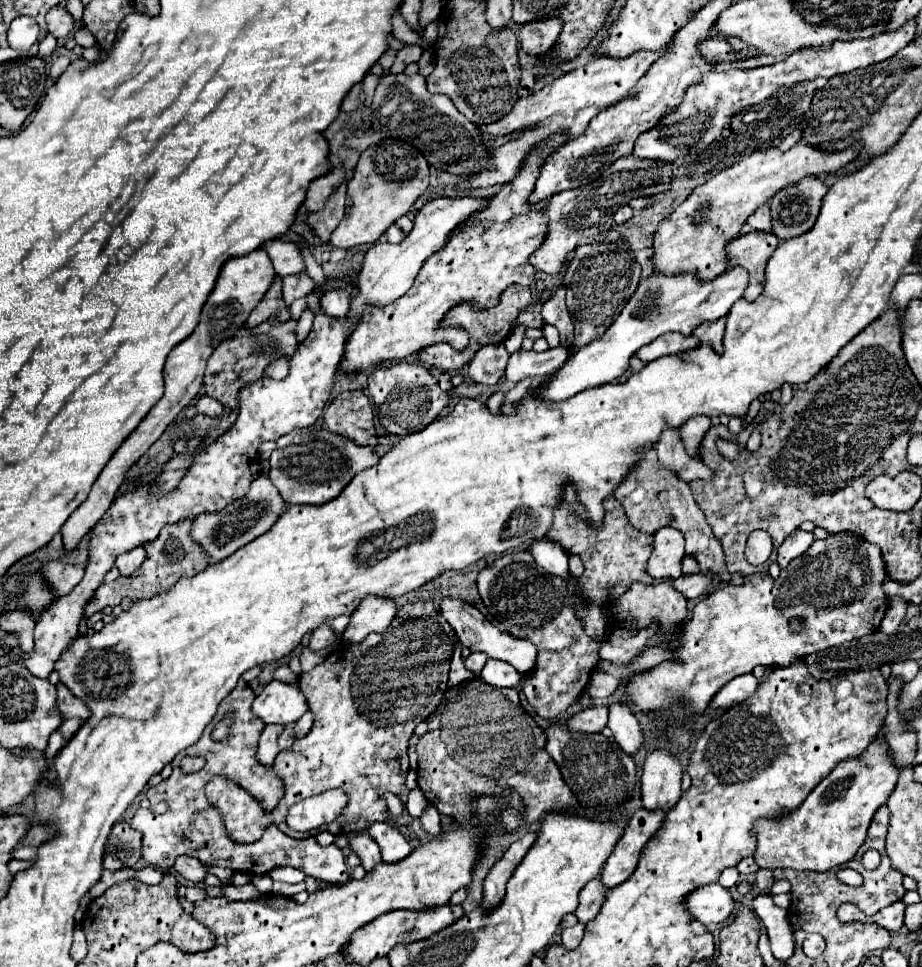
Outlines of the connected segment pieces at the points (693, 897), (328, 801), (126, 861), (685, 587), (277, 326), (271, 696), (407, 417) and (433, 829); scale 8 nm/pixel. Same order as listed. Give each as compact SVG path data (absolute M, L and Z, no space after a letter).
M706 884L684 896L682 906L692 920L702 924L718 924L728 920L735 912L735 900L720 884Z
M328 790L308 800L302 800L290 808L288 818L286 818L288 826L292 830L308 832L322 824L328 824L342 812L346 802L348 798L342 790Z
M116 824L108 838L104 852L104 868L118 870L122 866L134 868L142 856L142 836L128 824Z
M696 572L696 574L686 574L676 578L674 584L676 584L676 590L680 590L686 598L700 598L710 590L716 578L718 574L714 572Z
M272 316L266 322L258 324L256 328L248 328L248 326L238 328L238 332L232 338L220 342L218 348L212 352L208 360L206 376L204 376L204 392L216 398L220 404L234 410L238 400L238 390L244 384L260 380L264 376L266 366L270 366L280 356L290 358L296 354L296 348L298 348L296 326L298 326L298 320L294 318L282 322L278 316Z
M272 680L258 694L252 710L264 724L292 724L308 710L308 702L296 684Z
M396 362L386 368L378 368L368 376L368 392L376 406L380 424L388 434L412 434L426 428L438 418L442 408L452 398L450 392L442 392L438 380L420 364Z
M432 804L426 806L426 810L422 812L422 816L420 816L418 820L420 820L424 832L428 832L428 834L432 834L432 836L440 834L440 814L436 812L436 808L434 808Z

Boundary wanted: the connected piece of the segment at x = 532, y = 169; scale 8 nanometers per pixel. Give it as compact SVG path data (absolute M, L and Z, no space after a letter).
M540 144L540 148L528 156L524 172L520 172L520 176L492 196L482 212L476 212L476 216L470 216L450 232L446 244L422 264L412 288L404 296L400 296L394 304L364 312L362 322L346 342L346 352L338 366L340 372L354 374L386 360L404 360L406 356L412 356L420 348L434 342L448 342L456 346L456 350L466 348L468 334L464 330L438 328L438 322L452 306L472 302L480 310L492 308L498 304L500 292L510 284L530 286L534 282L536 270L530 266L528 256L536 250L536 246L542 244L546 224L542 214L544 206L528 206L528 196L532 194L542 162L544 144Z

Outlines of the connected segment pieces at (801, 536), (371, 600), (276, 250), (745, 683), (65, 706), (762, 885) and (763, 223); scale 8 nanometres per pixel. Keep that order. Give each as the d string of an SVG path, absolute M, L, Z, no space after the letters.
M794 530L778 548L778 564L780 568L786 568L794 558L802 556L814 542L814 534L812 532L804 532L804 530Z
M368 596L352 612L350 622L342 634L342 642L360 644L370 632L384 632L396 616L396 606L388 598Z
M280 238L268 240L264 244L264 250L268 252L278 276L288 276L288 274L296 274L296 272L306 270L300 250L296 250L296 246L292 242L284 242Z
M742 674L736 680L730 680L710 702L710 708L714 710L726 710L734 704L740 704L748 698L752 698L758 690L758 680L754 674Z
M58 682L56 684L56 690L58 690L58 700L56 700L56 708L60 710L60 714L64 718L82 718L86 720L90 716L90 710L86 708L86 704L82 700L78 700L76 696L72 696L72 692L62 684Z
M758 870L756 872L756 880L754 880L754 892L758 892L758 894L766 894L766 892L770 892L770 888L772 888L772 884L774 884L774 878L772 878L772 872L770 870Z
M768 204L760 206L748 220L746 224L752 228L752 230L760 230L760 232L770 232L772 228L772 222L770 222L770 208Z

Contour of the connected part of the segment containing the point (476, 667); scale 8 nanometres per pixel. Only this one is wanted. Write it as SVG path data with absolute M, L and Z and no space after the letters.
M472 652L472 654L464 660L464 664L466 664L466 668L468 668L470 672L478 674L478 672L484 668L486 660L488 660L488 656L486 656L486 654L482 654L482 652Z

